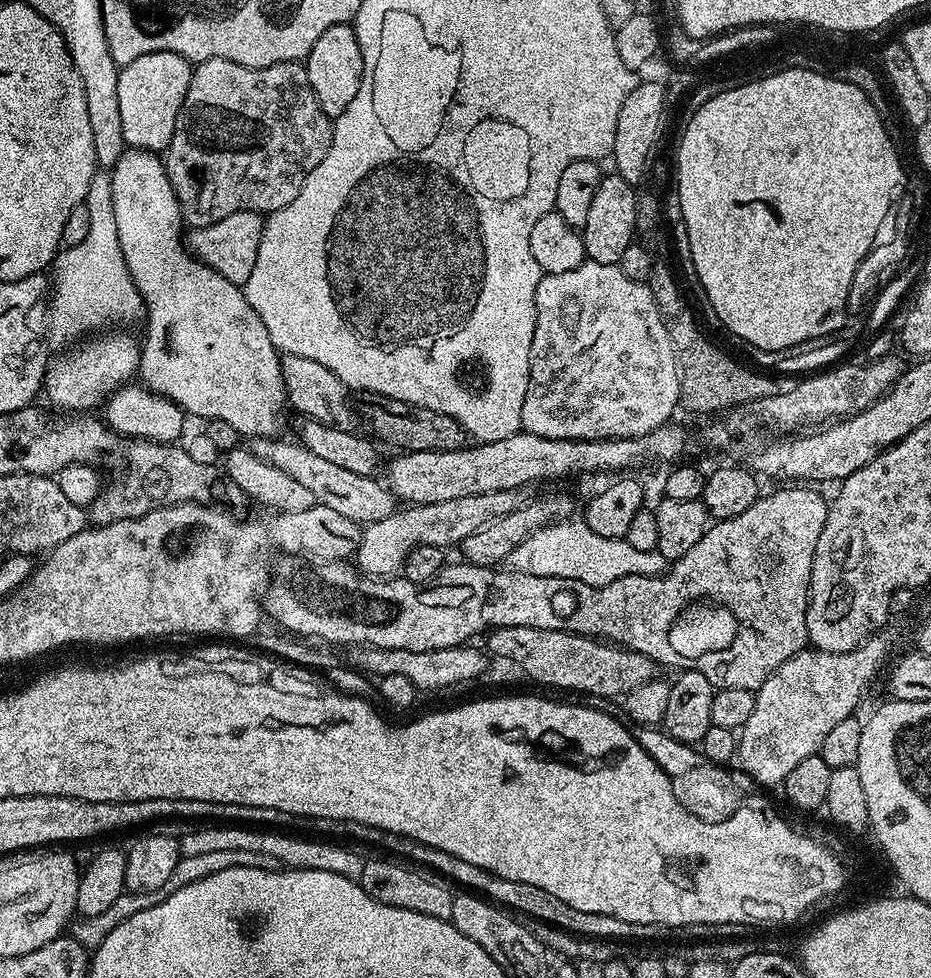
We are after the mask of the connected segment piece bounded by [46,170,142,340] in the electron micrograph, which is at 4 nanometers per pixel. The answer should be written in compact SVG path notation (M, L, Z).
M98 170L94 174L94 178L90 182L90 190L86 194L86 198L84 199L84 203L83 204L86 206L86 210L90 210L90 230L86 234L86 238L82 238L82 242L78 242L78 246L70 246L69 248L64 248L63 250L57 252L55 261L51 265L51 268L50 268L50 299L47 301L47 304L46 304L46 316L47 316L47 312L48 312L49 318L52 319L54 323L60 324L60 329L58 329L57 332L56 332L57 338L60 339L60 340L72 340L72 339L75 338L75 336L82 335L83 332L90 332L88 334L95 333L97 330L100 330L100 329L96 329L95 330L95 328L100 328L100 327L103 326L103 324L112 324L112 323L115 322L115 320L124 320L124 319L126 319L127 316L128 316L128 312L134 311L135 308L139 309L141 307L141 304L142 304L142 301L140 299L140 295L138 294L138 292L136 290L136 287L134 286L134 282L130 278L130 270L126 270L126 258L122 258L122 246L119 245L119 243L118 243L118 225L116 225L116 223L114 223L114 198L112 197L112 177L111 177L111 175L109 175L109 173L107 171Z

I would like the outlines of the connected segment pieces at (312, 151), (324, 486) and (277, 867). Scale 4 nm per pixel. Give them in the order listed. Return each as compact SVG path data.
M210 58L199 61L193 67L190 86L186 90L186 98L180 107L180 113L174 126L174 134L170 138L167 148L162 153L164 169L170 178L170 186L174 186L174 194L180 203L180 212L184 216L185 225L189 229L205 228L214 222L222 222L222 218L230 218L235 212L247 212L249 210L275 210L282 206L290 206L294 198L298 198L298 190L302 190L302 182L326 158L326 150L330 150L332 141L333 121L318 106L318 98L314 98L314 90L310 86L308 69L303 63L291 60L290 62L278 62L274 66L262 66L251 68L250 66L238 66L238 62L230 62L226 58Z
M257 436L247 441L246 447L262 462L276 466L285 474L290 474L290 478L294 478L304 489L310 490L310 494L314 494L316 503L330 506L330 510L343 514L358 525L373 524L396 511L398 507L396 497L385 483L380 481L379 484L376 476L354 474L350 470L333 466L331 462L325 462L320 455L310 454L310 450L306 450L306 446L295 439L292 439L293 441L284 439Z
M213 850L211 854L181 856L178 866L174 866L174 870L170 870L170 878L166 878L166 882L163 886L158 886L158 890L147 892L146 894L134 892L120 896L118 902L114 902L114 906L109 906L107 910L102 910L102 914L77 919L75 923L71 925L70 934L83 948L94 950L98 946L102 946L102 942L106 942L106 934L110 934L110 930L114 930L114 926L126 922L126 918L130 918L134 914L146 910L150 906L162 902L170 894L174 894L174 890L178 890L190 882L198 882L202 878L206 878L210 874L214 874L223 868L263 868L265 865L275 872L281 871L282 868L278 861L269 860L266 854L251 852L250 850Z

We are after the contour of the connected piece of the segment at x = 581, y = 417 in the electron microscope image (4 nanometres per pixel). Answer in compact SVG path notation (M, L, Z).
M585 259L584 263L574 266L574 270L566 270L566 274L541 275L536 291L536 321L534 338L530 342L530 382L526 386L526 402L522 402L521 429L538 434L538 438L555 440L621 440L650 434L669 423L675 417L672 415L678 411L680 395L679 387L671 377L671 351L667 349L668 340L664 336L664 329L656 320L657 314L658 306L654 302L651 287L645 282L634 282L634 278L626 278L626 274L622 274L615 264Z

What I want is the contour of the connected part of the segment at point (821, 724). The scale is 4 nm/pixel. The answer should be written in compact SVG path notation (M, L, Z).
M881 630L875 636L868 637L859 648L849 652L821 652L819 650L805 650L796 656L791 656L778 670L774 670L762 682L760 688L755 689L756 701L754 714L746 718L744 727L738 732L738 764L743 771L752 777L757 785L783 785L786 774L802 762L802 758L810 758L819 753L822 738L842 722L842 718L853 715L868 688L868 683L876 676L880 663L888 656L892 648L892 640L887 631Z

